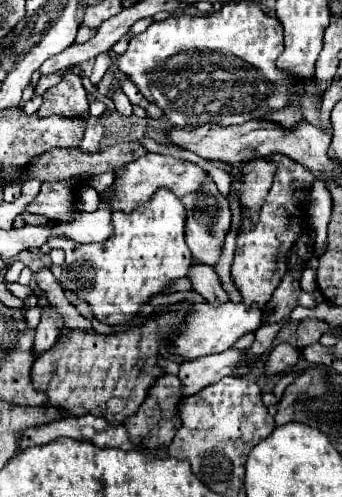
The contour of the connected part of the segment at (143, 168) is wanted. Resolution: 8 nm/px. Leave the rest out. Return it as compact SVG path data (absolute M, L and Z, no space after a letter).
M148 154L148 156L140 158L140 160L124 166L122 174L114 178L114 184L100 194L100 200L110 200L110 210L112 212L130 214L132 210L136 210L136 206L146 204L154 196L154 192L158 188L168 188L178 198L182 198L184 194L196 192L204 184L206 176L208 174L200 166L196 166L196 164L190 164L190 162L184 162L184 160L176 160L172 156Z

